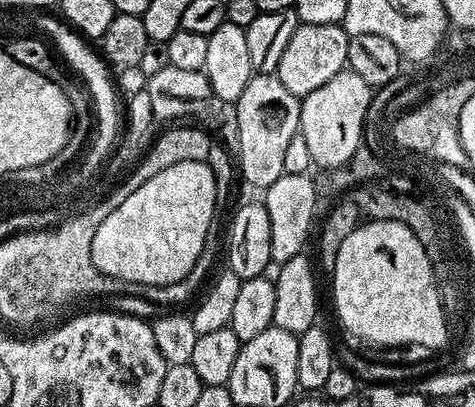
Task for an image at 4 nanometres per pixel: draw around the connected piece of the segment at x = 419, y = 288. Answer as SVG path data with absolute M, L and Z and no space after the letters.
M365 220L359 224L356 229L346 235L346 239L342 240L341 247L338 248L337 262L330 274L332 280L332 301L336 304L336 318L338 325L348 325L348 329L352 329L352 333L360 333L360 337L368 337L371 341L420 341L420 345L436 345L440 350L444 347L441 341L444 341L444 323L441 321L440 304L436 302L436 295L432 292L431 281L432 275L426 271L426 245L425 242L416 238L416 233L410 231L410 227L406 227L397 221L374 221Z

